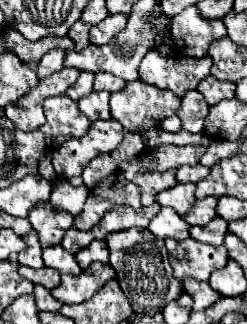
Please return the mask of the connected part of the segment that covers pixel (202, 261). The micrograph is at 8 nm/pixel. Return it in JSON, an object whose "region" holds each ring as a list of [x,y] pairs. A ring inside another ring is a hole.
{"region":[[[166,239],[166,249],[170,253],[170,265],[174,269],[174,277],[186,279],[194,277],[198,281],[208,281],[214,269],[222,269],[228,261],[226,247],[202,245],[194,239]]]}

